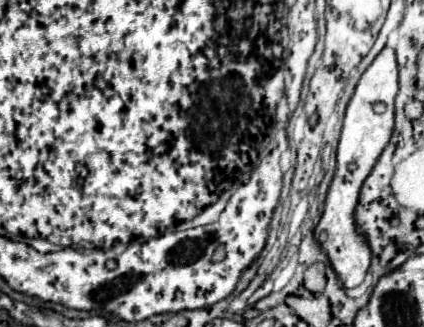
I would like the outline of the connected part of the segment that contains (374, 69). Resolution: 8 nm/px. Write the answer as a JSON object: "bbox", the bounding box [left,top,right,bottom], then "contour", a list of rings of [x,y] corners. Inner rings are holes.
{"bbox":[315,47,397,287],"contour":[[[385,47],[369,69],[361,75],[357,89],[347,105],[345,121],[341,129],[339,149],[337,149],[337,171],[331,181],[325,209],[321,221],[315,229],[315,239],[319,239],[321,249],[327,253],[339,281],[343,287],[357,287],[363,283],[369,265],[371,265],[371,249],[367,245],[367,237],[357,229],[355,209],[359,203],[359,193],[363,181],[369,177],[375,167],[379,155],[387,147],[393,133],[393,103],[397,95],[397,61],[395,51]]]}

